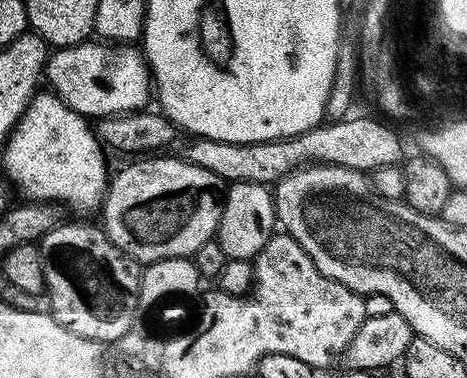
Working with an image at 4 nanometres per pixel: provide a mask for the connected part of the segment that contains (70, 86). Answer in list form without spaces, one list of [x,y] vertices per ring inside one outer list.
[[[87,40],[79,42],[77,46],[63,46],[55,49],[46,59],[44,78],[45,81],[50,81],[49,89],[57,94],[64,105],[90,120],[104,118],[108,114],[129,114],[132,110],[145,110],[151,105],[149,102],[152,102],[152,75],[149,66],[146,64],[146,55],[134,44],[111,44],[106,40]]]

